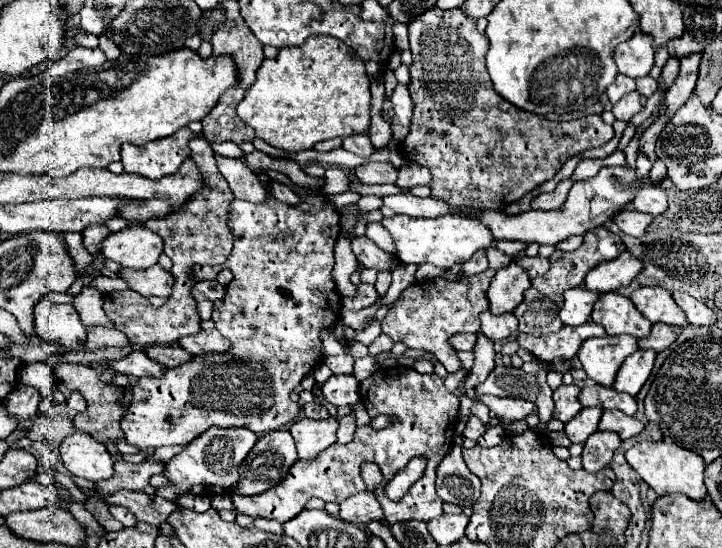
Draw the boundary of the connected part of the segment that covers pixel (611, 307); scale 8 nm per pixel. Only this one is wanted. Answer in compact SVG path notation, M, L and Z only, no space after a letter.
M606 292L594 304L592 320L606 328L608 336L630 334L634 338L646 338L650 334L650 322L636 310L630 298L616 292Z

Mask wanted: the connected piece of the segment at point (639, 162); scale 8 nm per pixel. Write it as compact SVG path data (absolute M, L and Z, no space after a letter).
M638 150L638 158L636 158L636 170L638 170L638 180L646 180L648 178L648 172L650 172L650 168L652 168L652 162L650 162L650 158L642 152L642 150Z

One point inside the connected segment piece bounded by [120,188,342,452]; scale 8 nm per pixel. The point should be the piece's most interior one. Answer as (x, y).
(282, 294)

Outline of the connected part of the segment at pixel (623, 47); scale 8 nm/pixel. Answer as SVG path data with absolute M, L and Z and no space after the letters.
M636 32L628 42L622 42L616 46L614 60L616 60L618 72L630 78L648 76L648 72L654 66L652 38L648 38L648 34L644 32Z

